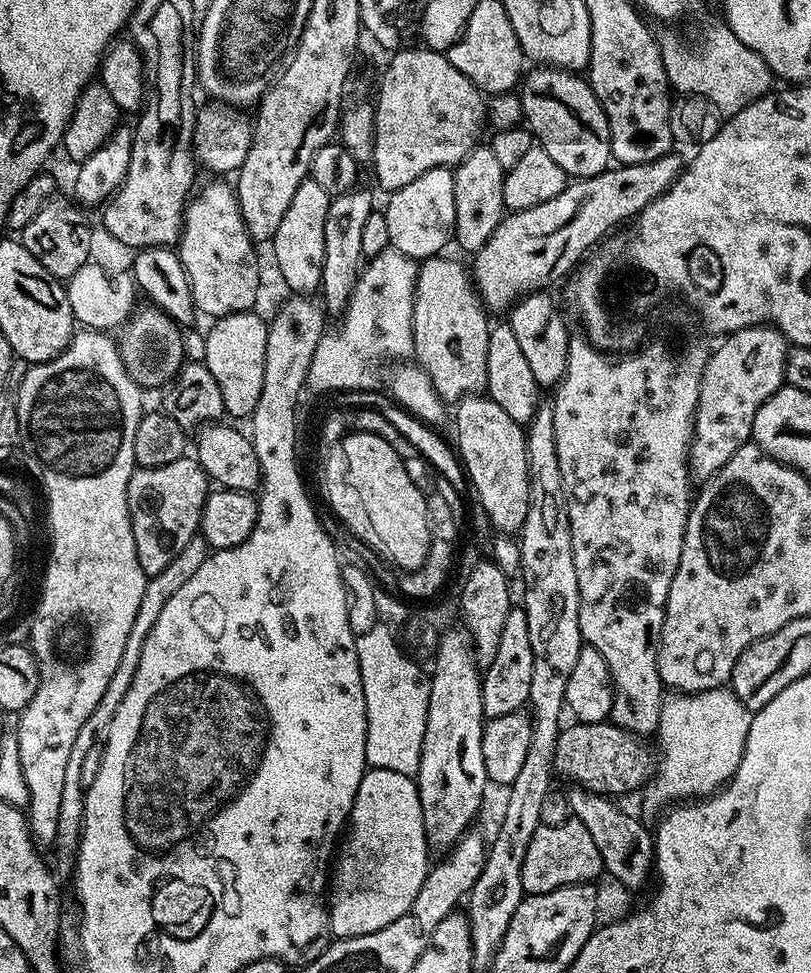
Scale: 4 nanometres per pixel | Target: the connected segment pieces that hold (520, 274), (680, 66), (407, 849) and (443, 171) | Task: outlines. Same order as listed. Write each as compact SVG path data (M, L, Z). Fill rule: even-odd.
M669 154L654 162L612 166L597 176L573 179L558 198L550 198L550 202L542 202L542 206L530 206L530 210L508 212L490 242L475 253L473 260L476 261L470 264L472 279L485 309L507 313L528 293L547 289L547 284L554 283L559 276L567 277L598 242L650 206L654 198L661 196L680 177L686 160L676 155Z
M723 22L702 29L700 40L693 44L679 40L672 32L661 35L659 42L671 91L683 95L701 95L702 98L709 99L718 108L721 117L738 114L759 96L768 95L773 87L772 71L763 58L750 50L746 42L738 42L738 34L734 34Z
M385 768L367 769L362 782L359 783L358 794L355 795L354 806L352 807L349 821L346 825L343 840L344 844L341 850L339 847L334 860L332 885L328 896L329 929L337 939L360 937L362 934L370 934L374 933L375 930L384 929L390 922L394 922L400 918L413 905L414 898L418 896L418 891L421 890L422 882L425 881L430 867L430 861L428 861L430 845L425 838L425 822L422 821L421 799L418 798L415 779L404 774L398 774L397 771L386 770Z
M435 168L426 170L426 174L414 178L410 186L402 186L397 192L387 197L388 208L383 209L386 227L390 230L390 245L406 254L411 260L423 262L430 256L439 256L445 251L447 244L454 240L454 178L452 168Z

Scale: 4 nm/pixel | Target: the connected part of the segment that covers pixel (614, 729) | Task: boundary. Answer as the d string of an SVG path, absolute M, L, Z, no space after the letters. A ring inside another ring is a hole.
M572 722L561 727L560 737L556 739L556 749L552 758L552 766L557 777L565 776L572 780L573 785L585 788L587 792L599 792L609 798L621 798L627 792L636 792L645 787L654 775L654 752L647 748L645 741L633 732L627 732L617 724L605 722L603 724L582 724Z

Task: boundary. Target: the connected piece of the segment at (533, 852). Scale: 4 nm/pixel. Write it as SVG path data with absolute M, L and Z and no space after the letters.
M575 818L567 819L561 824L541 823L534 830L534 838L530 838L530 846L526 846L526 858L522 862L525 893L537 896L571 884L586 884L595 881L604 872L602 854L598 854L598 846L594 846L590 830L586 830L586 826Z

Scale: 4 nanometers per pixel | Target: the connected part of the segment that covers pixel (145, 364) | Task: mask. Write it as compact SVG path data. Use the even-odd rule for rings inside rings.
M155 306L137 307L123 325L121 336L118 336L120 357L126 370L132 375L135 384L141 389L160 388L172 383L176 373L184 367L184 336L181 325L171 320L164 309Z

